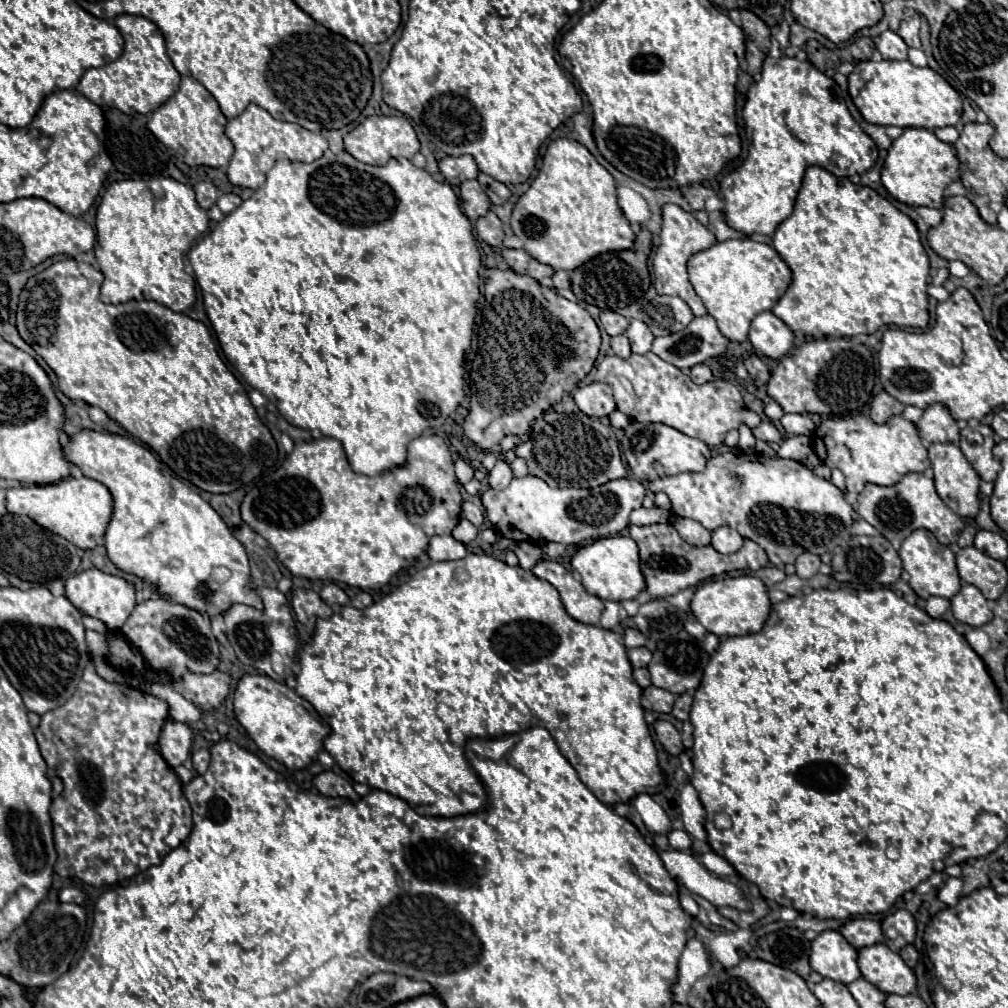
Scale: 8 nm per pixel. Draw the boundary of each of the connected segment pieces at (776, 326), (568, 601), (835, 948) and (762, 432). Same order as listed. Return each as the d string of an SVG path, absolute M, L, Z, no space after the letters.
M761 312L751 322L749 342L757 356L779 360L793 346L793 332L773 312Z
M539 560L531 572L541 578L547 580L551 586L557 588L563 608L567 610L567 614L583 624L599 624L599 616L603 612L603 600L589 594L581 582L577 582L573 578L573 574L559 562L555 560Z
M825 930L811 942L809 964L823 978L841 984L851 984L861 978L857 950L835 930Z
M763 420L757 428L753 428L751 430L753 434L755 434L755 438L759 438L759 440L763 440L763 442L771 442L771 444L779 444L783 438L781 438L781 432L775 428L775 424L773 422L769 422L769 420Z

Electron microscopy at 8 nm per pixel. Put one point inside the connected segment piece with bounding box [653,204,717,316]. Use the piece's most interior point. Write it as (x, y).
(682, 235)

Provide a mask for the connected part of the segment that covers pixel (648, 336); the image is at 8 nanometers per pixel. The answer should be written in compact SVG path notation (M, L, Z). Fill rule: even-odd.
M631 320L625 336L631 342L631 352L633 354L647 354L651 350L651 342L653 342L653 334L647 328L645 322L641 320Z

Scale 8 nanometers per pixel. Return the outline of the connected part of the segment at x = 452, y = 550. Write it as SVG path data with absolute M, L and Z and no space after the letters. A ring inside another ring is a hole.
M433 536L429 542L431 560L459 560L467 554L465 546L457 540L449 540L449 536Z

